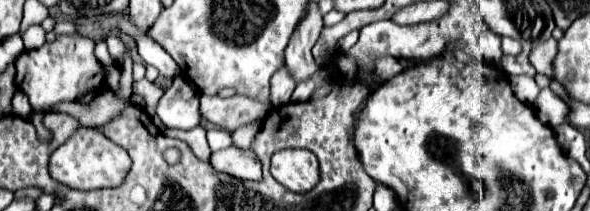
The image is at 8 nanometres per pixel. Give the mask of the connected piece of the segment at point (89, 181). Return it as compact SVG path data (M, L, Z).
M77 128L75 134L63 146L59 146L49 160L51 176L57 182L75 190L97 190L119 186L127 176L129 168L131 168L129 154L121 146L111 142L107 136L103 136L103 132L93 128Z

